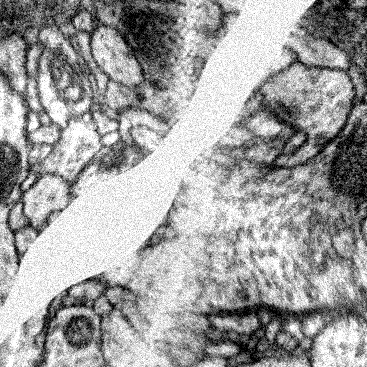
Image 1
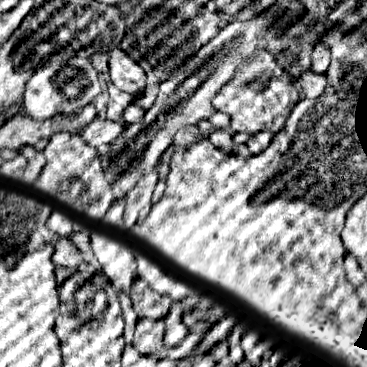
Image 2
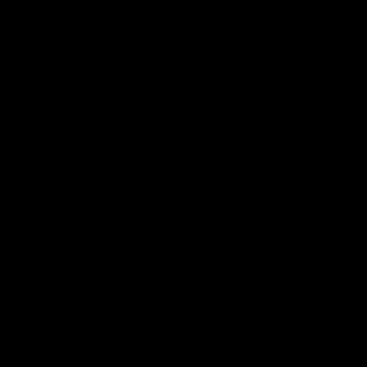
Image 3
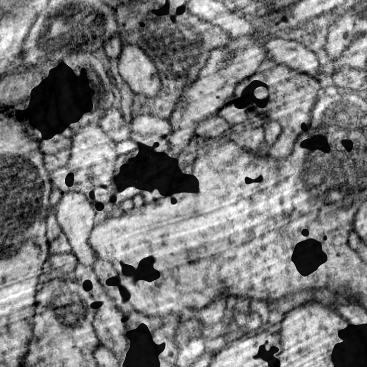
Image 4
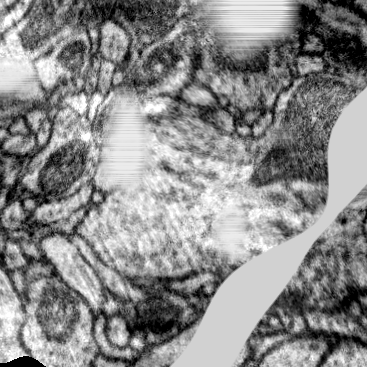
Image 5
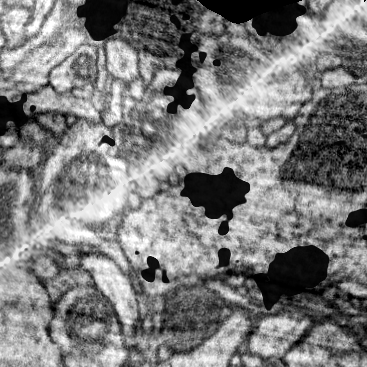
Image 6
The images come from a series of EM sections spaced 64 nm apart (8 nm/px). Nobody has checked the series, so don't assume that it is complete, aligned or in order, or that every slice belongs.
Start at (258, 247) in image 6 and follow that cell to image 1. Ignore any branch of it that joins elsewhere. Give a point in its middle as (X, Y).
(239, 225)

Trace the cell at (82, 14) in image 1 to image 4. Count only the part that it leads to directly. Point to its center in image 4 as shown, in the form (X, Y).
(113, 48)

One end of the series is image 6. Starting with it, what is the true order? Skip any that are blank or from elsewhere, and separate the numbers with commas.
6, 5, 2, 4, 1

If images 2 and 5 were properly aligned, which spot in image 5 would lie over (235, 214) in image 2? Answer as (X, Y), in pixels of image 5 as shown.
(236, 193)

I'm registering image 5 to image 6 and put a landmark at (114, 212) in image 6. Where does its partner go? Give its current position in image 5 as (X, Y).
(81, 209)

